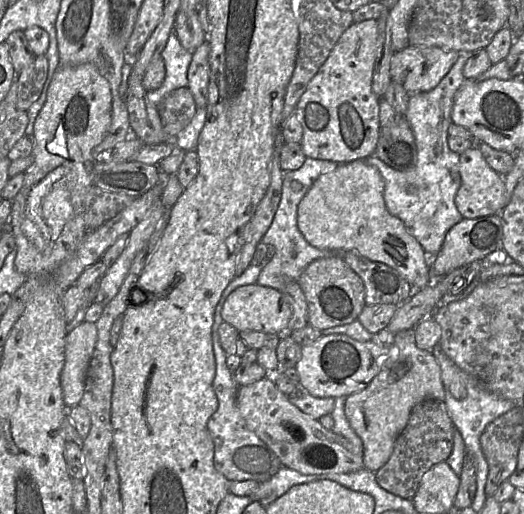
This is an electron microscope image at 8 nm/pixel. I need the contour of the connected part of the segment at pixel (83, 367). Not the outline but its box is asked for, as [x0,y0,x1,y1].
[60,321,97,409]

